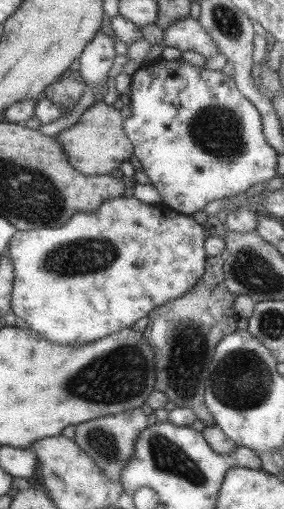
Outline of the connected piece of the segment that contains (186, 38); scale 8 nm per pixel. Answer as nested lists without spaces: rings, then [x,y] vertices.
[[[191,16],[175,20],[163,29],[161,47],[175,47],[179,51],[195,51],[206,59],[220,53],[211,36]]]

